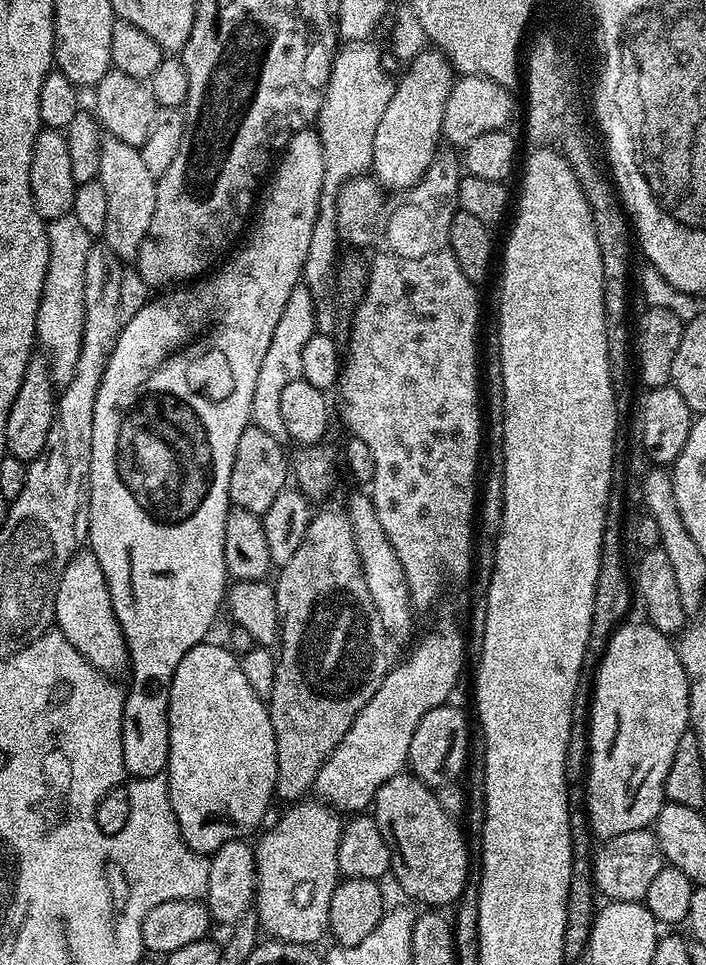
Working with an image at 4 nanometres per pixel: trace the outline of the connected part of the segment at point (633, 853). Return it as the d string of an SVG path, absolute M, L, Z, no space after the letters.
M648 828L630 830L626 834L612 836L603 841L595 849L592 863L592 878L595 880L595 891L609 901L621 900L622 902L643 901L646 890L650 890L650 882L658 875L658 870L666 866L662 850L658 846L655 831Z

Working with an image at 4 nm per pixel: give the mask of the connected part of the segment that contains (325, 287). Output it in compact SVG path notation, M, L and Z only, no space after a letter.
M353 40L339 49L332 63L332 73L328 87L324 89L324 101L318 117L318 131L322 138L324 151L324 181L319 198L319 216L315 220L310 238L310 250L304 264L303 281L314 298L316 308L316 329L320 333L333 335L336 328L335 273L338 259L336 252L340 247L336 222L336 193L352 179L367 173L372 166L374 150L374 130L394 87L393 77L383 68L380 61L381 49L376 49L368 40Z

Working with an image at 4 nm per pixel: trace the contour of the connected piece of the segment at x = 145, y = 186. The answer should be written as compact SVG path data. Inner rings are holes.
M105 135L102 139L102 158L98 161L99 180L106 190L106 226L103 243L106 243L125 262L135 261L142 246L142 238L146 238L146 230L150 230L150 218L154 218L154 202L156 201L156 182L158 177L146 170L146 162L140 149L122 142L118 138Z

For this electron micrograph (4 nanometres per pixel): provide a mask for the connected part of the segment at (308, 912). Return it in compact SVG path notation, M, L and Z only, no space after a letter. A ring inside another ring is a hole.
M296 802L280 816L280 821L261 838L255 841L256 850L256 898L254 911L260 919L261 929L269 937L285 940L291 944L319 945L319 940L328 932L330 898L341 879L338 866L338 842L342 820L329 805L323 802L308 804Z

